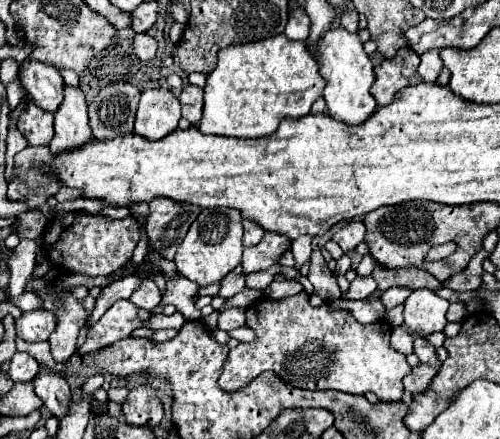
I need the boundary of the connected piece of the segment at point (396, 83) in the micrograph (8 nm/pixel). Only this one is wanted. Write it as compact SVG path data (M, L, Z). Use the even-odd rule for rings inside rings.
M401 49L393 59L387 59L375 67L377 79L373 83L373 97L381 107L389 105L395 99L397 91L423 81L417 75L417 65L419 55L411 49Z

